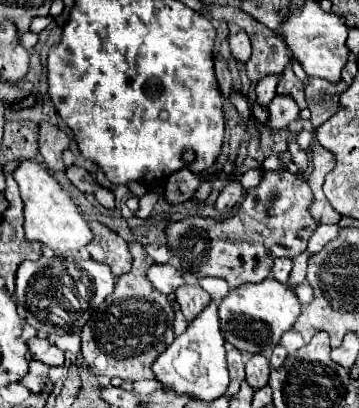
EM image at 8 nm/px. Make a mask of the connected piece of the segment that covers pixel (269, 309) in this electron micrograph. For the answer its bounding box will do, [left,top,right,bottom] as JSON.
[218,277,300,353]

